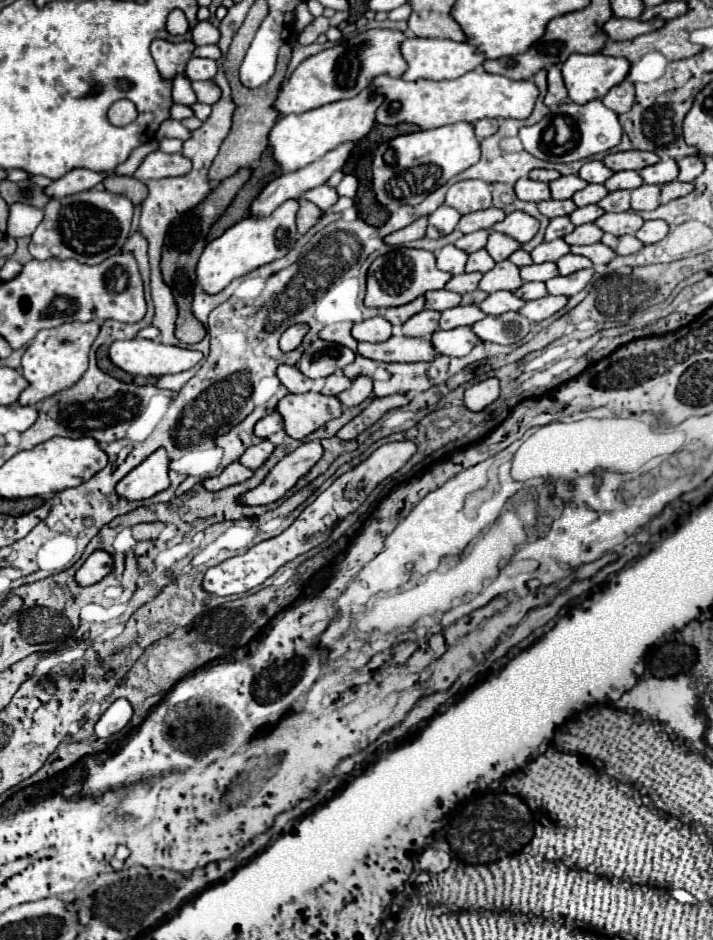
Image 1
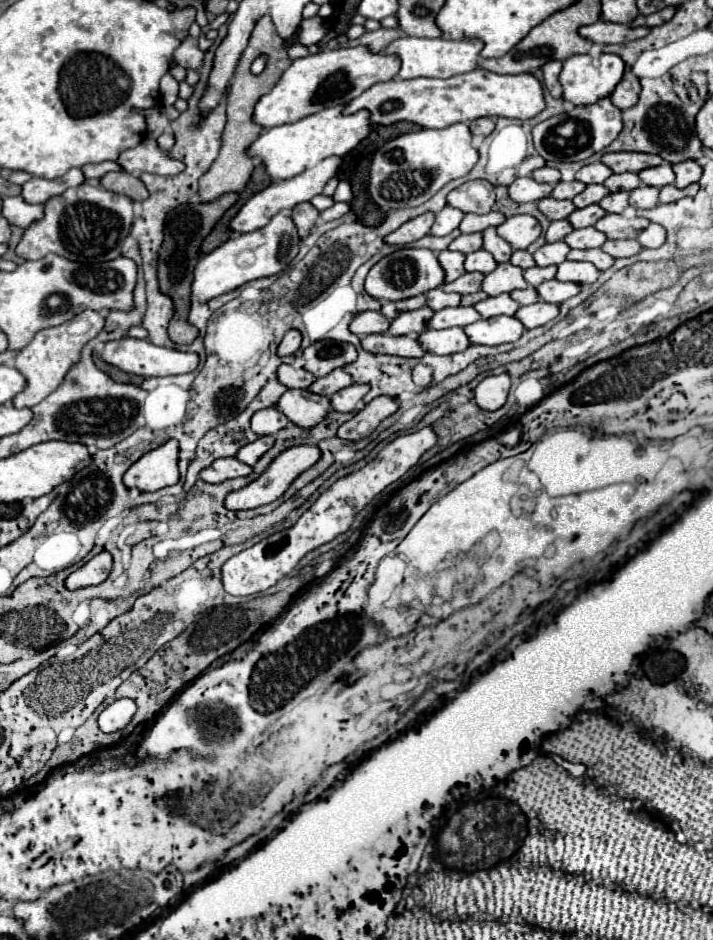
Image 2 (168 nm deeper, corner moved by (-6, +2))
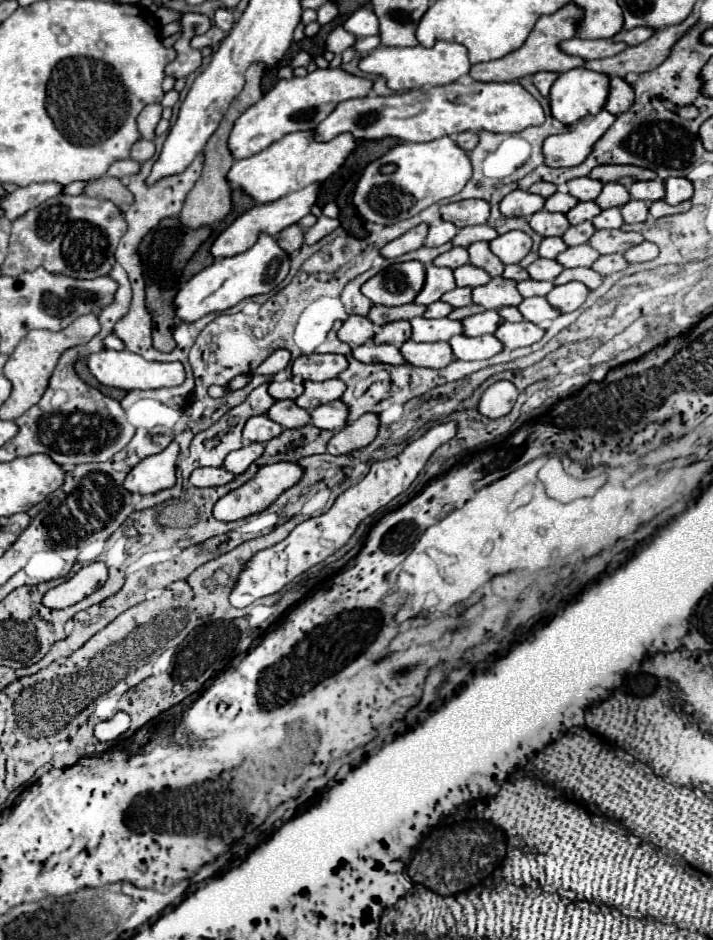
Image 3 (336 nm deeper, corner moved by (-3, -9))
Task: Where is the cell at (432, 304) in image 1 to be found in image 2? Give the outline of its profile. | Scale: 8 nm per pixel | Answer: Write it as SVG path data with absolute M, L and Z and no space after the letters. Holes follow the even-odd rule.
M440 287L432 289L426 293L426 305L432 309L432 311L440 311L440 309L446 309L446 307L458 307L460 305L460 297L458 293L446 293L442 291Z

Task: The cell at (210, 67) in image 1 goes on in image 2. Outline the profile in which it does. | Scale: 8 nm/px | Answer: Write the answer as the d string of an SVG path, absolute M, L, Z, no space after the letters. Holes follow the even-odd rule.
M188 35L174 51L174 61L184 69L198 69L202 63L202 57L204 57L204 51L200 51L198 39L194 39L192 35Z

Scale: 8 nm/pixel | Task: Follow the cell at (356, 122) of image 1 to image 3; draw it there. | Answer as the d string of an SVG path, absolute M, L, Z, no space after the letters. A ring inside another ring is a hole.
M303 130L283 136L279 142L273 142L269 148L241 158L233 164L227 178L231 184L237 184L245 190L245 194L253 196L259 204L275 202L295 190L309 186L311 182L323 182L331 174L335 174L345 158L355 150L355 138L351 132L343 132L329 142L321 142L315 138L315 130Z

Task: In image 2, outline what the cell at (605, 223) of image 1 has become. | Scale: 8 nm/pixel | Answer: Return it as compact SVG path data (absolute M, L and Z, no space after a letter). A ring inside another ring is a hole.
M608 213L594 227L598 231L602 231L608 239L636 239L640 235L640 231L644 231L648 225L650 225L650 221L642 219L642 217L626 219L624 215Z

